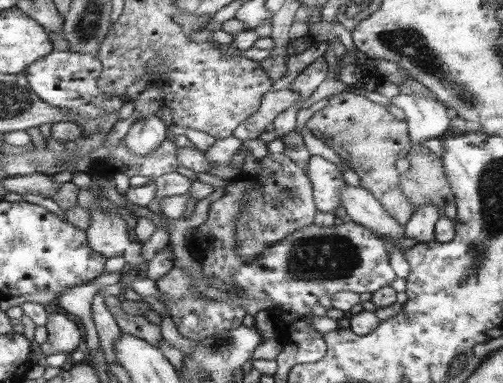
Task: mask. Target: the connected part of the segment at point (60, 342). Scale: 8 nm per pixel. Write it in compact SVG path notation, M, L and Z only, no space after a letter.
M53 312L48 316L46 322L48 341L40 345L43 354L59 354L61 352L75 351L79 342L83 340L81 328L75 326L73 320L69 320L65 314Z

